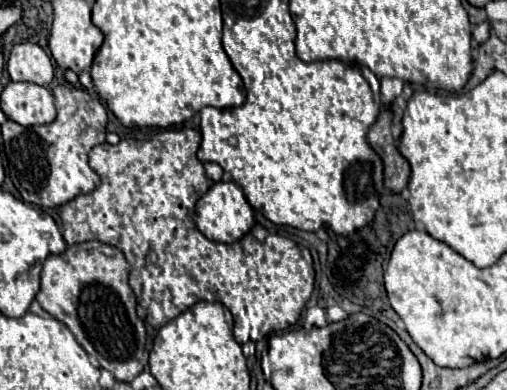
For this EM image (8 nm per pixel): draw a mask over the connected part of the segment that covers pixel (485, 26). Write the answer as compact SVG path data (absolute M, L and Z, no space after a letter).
M483 21L472 29L472 38L477 44L482 44L490 37L491 27L489 22Z

